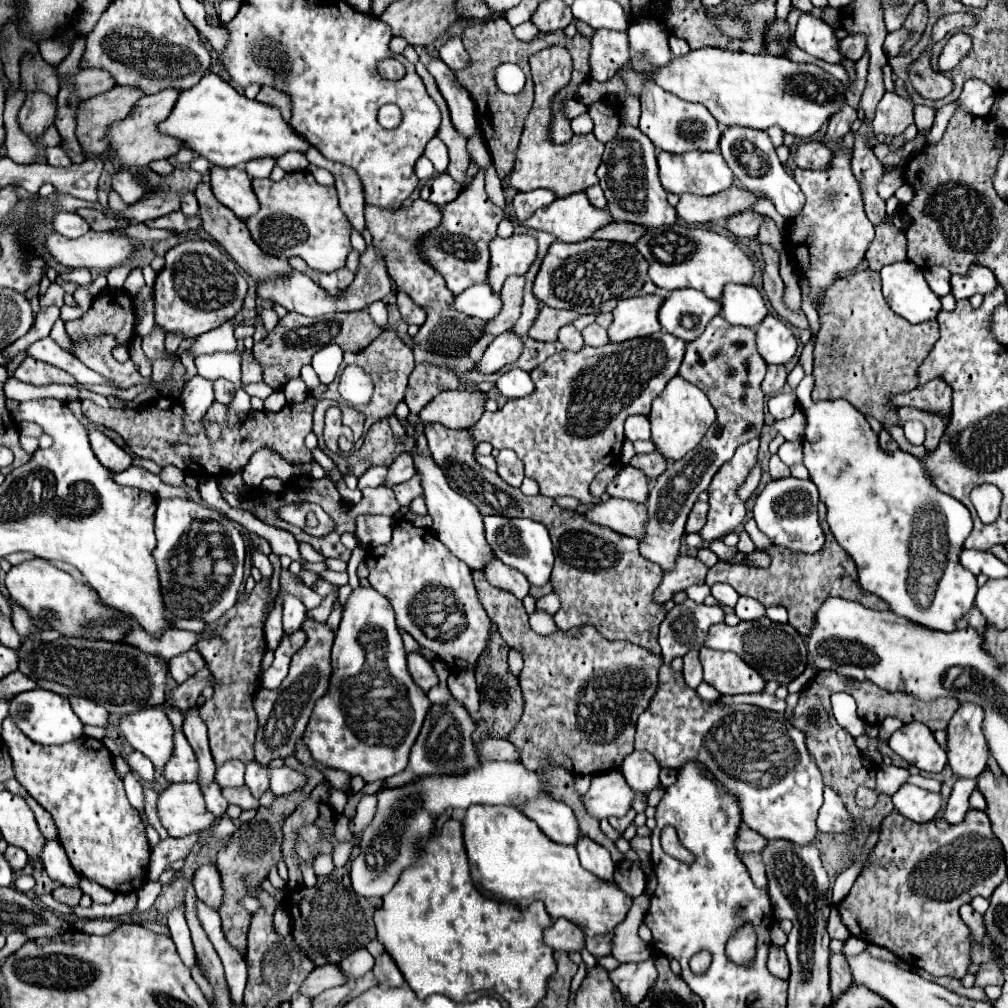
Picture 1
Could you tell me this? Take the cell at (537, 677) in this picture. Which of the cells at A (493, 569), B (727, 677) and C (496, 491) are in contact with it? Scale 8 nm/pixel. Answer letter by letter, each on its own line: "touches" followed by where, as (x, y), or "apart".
A: touches (500, 587)
B: apart
C: touches (619, 639)

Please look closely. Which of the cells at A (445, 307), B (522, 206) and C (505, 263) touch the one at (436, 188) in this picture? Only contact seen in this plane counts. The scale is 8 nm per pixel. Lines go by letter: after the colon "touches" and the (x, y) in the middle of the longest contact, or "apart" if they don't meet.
A: touches (430, 201)
B: apart
C: apart

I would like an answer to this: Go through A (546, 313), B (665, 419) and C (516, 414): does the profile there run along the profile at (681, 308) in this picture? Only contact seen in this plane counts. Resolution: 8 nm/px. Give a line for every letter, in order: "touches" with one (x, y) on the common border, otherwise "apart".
A: apart
B: apart
C: touches (674, 335)

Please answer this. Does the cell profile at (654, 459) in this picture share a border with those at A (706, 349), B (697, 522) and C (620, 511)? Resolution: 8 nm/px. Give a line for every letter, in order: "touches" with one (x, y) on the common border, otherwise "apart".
A: touches (661, 472)
B: apart
C: apart

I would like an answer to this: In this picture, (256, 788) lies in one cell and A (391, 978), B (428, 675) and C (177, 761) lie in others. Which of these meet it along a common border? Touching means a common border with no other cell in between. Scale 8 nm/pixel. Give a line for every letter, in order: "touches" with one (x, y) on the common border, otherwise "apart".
A: apart
B: apart
C: apart

